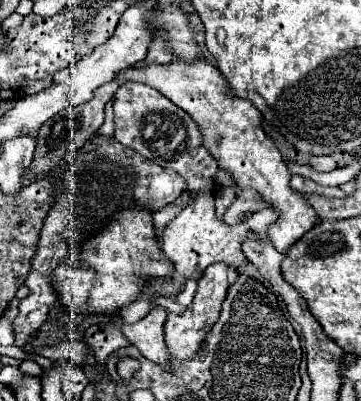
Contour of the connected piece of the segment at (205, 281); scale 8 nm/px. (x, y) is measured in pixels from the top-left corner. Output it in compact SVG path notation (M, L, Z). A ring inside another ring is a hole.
M214 263L210 265L202 279L198 281L198 289L196 289L196 295L194 295L194 301L192 305L182 313L182 315L168 315L166 323L164 323L164 343L170 351L170 355L178 361L184 361L184 359L190 359L198 353L198 349L202 347L206 335L212 331L212 325L218 321L218 315L220 315L220 305L228 293L228 265L222 265L222 263Z

